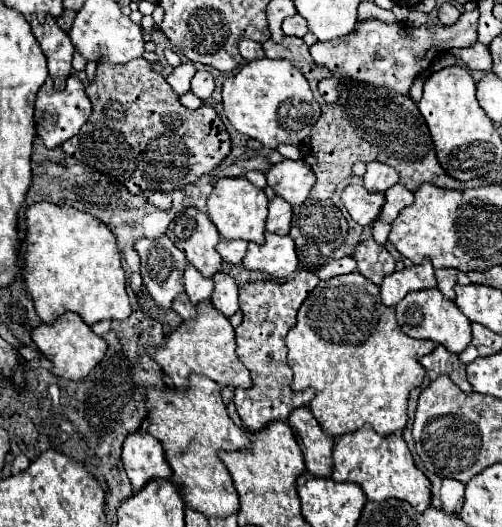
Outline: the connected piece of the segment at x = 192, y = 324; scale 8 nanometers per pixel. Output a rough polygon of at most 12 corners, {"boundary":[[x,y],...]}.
{"boundary":[[209,301],[149,355],[171,385],[193,373],[249,389],[235,331]]}

